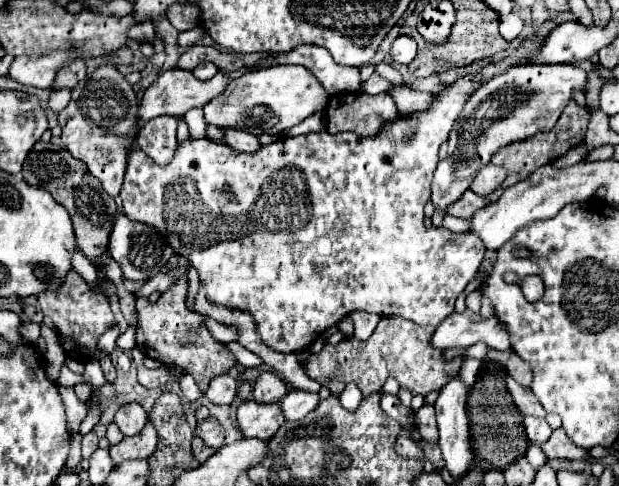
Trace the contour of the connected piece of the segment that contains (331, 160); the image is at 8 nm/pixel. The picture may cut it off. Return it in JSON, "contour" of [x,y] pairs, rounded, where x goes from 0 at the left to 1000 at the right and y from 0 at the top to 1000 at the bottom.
{"contour":[[[777,150],[748,154],[738,167],[732,167],[729,175],[722,175],[712,191],[700,195],[690,228],[674,228],[674,233],[661,233],[661,237],[648,237],[641,245],[622,249],[609,278],[586,282],[586,286],[574,286],[574,278],[567,270],[554,270],[544,278],[519,270],[519,274],[499,274],[499,278],[486,278],[486,282],[460,282],[460,286],[444,290],[438,298],[425,298],[422,307],[415,307],[409,315],[386,315],[376,302],[370,302],[363,294],[347,294],[334,282],[302,286],[286,298],[283,323],[270,340],[254,340],[237,315],[231,315],[228,307],[215,307],[208,315],[205,352],[202,352],[202,368],[199,368],[199,385],[195,385],[199,438],[215,455],[254,467],[267,484],[276,512],[289,529],[302,533],[309,549],[318,553],[325,586],[328,586],[334,615],[341,623],[360,628],[367,636],[386,636],[386,640],[405,644],[412,656],[412,669],[415,669],[415,689],[441,722],[451,722],[460,730],[493,722],[502,714],[502,706],[512,698],[512,689],[522,689],[532,673],[544,669],[561,644],[577,640],[577,636],[586,636],[593,644],[609,644],[609,648],[648,648],[661,660],[670,660],[674,669],[706,673],[722,648],[732,644],[735,615],[754,591],[754,582],[767,570],[767,562],[780,537],[784,504],[777,504],[777,492],[771,492],[771,484],[764,484],[764,479],[732,479],[712,465],[695,471],[687,467],[683,463],[683,422],[696,405],[696,368],[700,368],[700,352],[709,331],[706,327],[709,302],[712,302],[712,294],[722,290],[725,270],[729,270],[732,253],[738,249],[738,237],[748,228],[751,212],[758,208],[758,200],[784,167],[787,163]]]}

